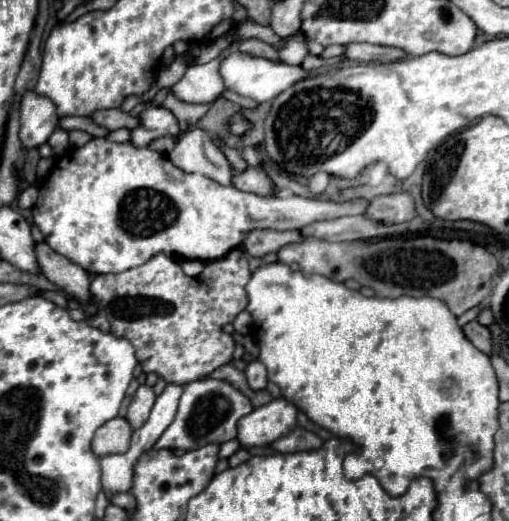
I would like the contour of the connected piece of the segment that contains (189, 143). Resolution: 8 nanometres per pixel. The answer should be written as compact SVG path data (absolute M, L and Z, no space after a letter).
M198 128L182 134L168 158L184 172L196 172L222 186L232 186L234 168L210 136Z

